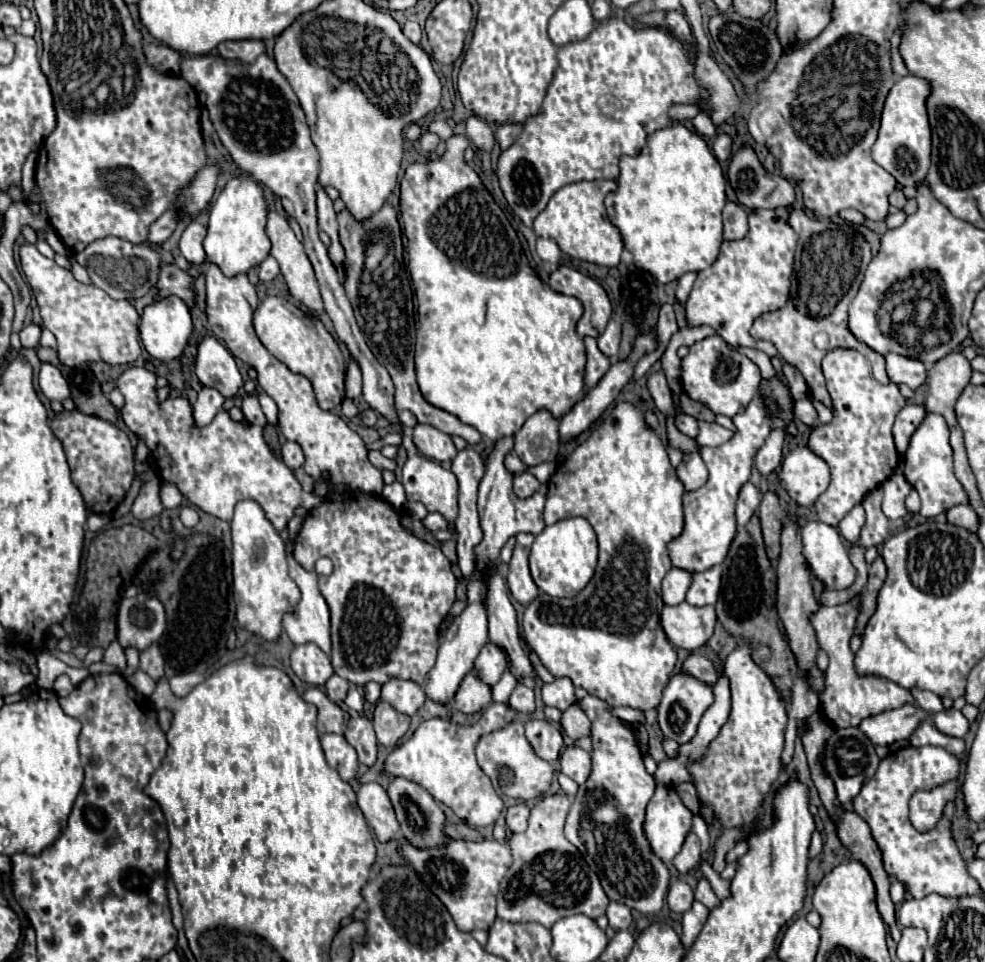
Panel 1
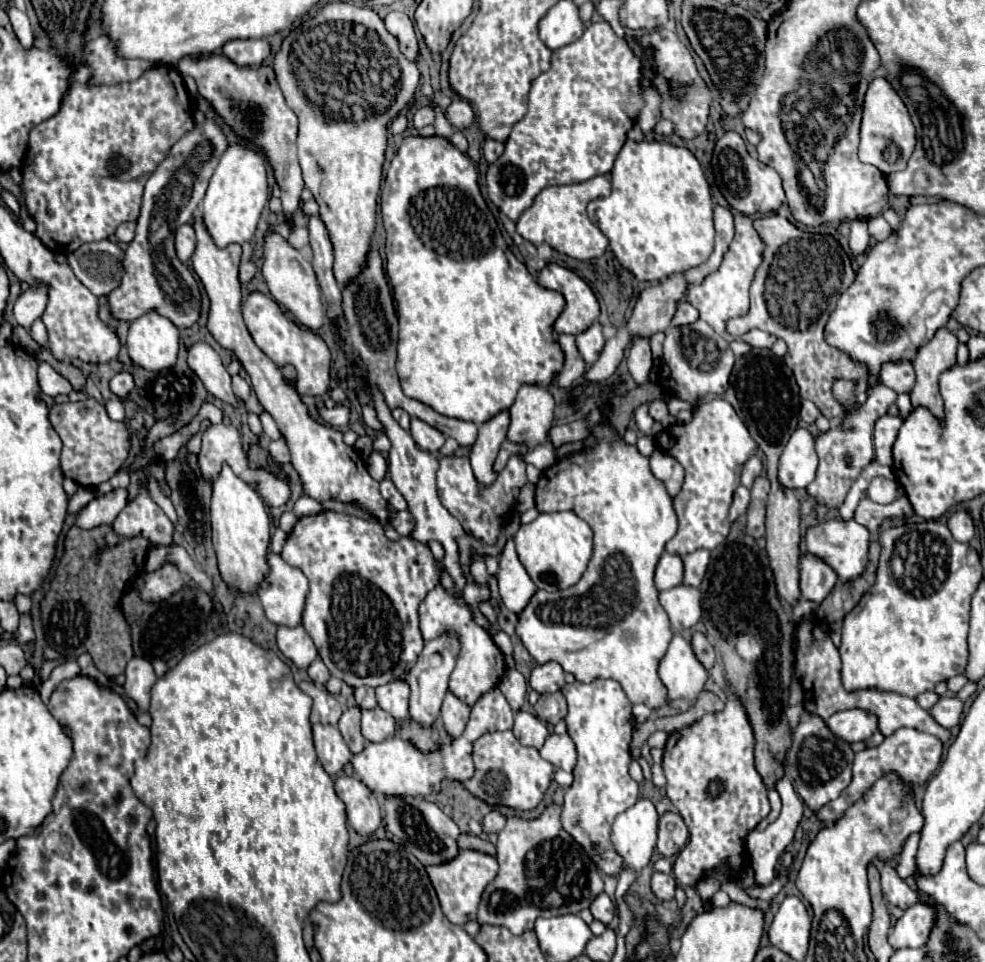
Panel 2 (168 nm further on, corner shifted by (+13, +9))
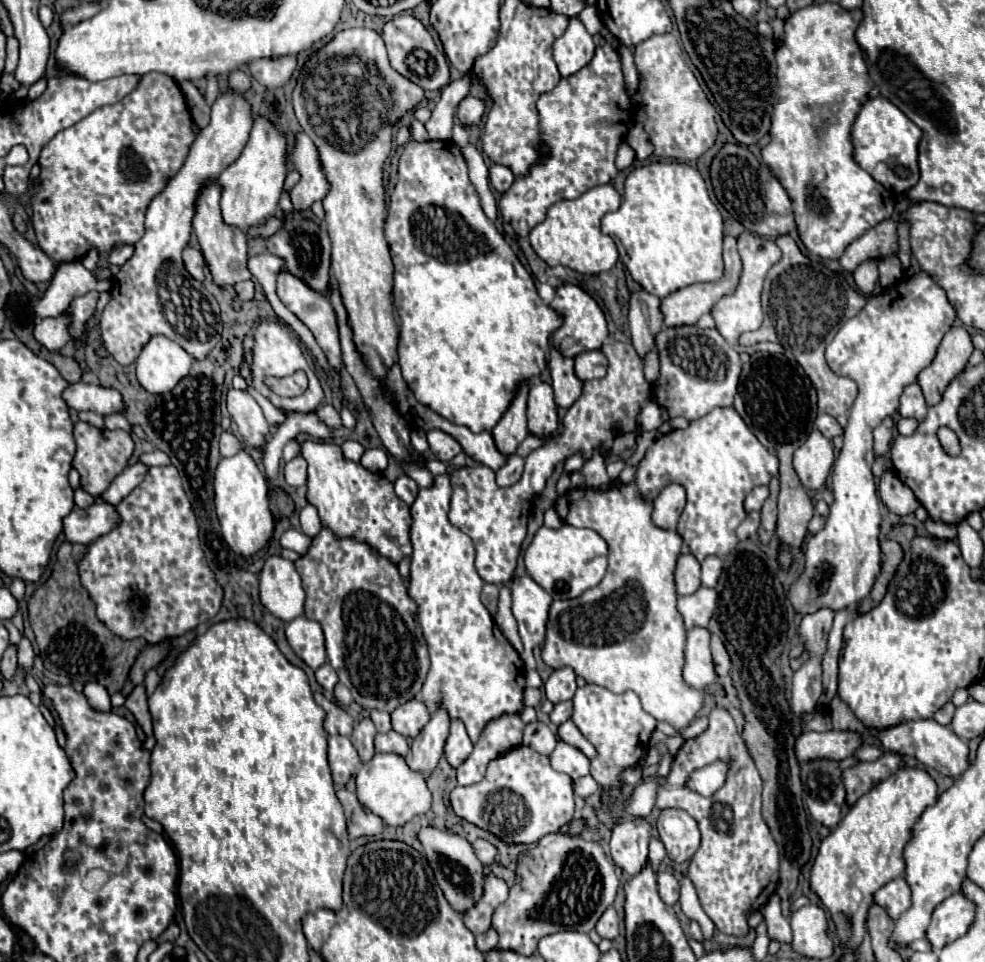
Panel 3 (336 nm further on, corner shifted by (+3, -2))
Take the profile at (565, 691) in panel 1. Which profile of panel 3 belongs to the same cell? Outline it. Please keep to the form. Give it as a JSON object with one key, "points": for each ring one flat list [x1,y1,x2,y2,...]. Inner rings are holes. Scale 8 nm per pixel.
{"points":[[562,666,562,668,556,668,548,682,544,684,546,688,546,696,550,702,562,702,562,700,570,700,576,692,576,674,572,668,568,666]]}

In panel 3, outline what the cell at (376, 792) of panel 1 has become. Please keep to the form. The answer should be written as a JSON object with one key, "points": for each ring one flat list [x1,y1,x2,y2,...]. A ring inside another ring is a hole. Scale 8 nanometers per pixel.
{"points":[[340,788,336,792,340,804,344,806,346,812,346,820,348,820,348,834,350,840,360,838,360,836,378,836,382,834,382,820,372,814,370,810,366,810,354,792,348,792,346,788]]}

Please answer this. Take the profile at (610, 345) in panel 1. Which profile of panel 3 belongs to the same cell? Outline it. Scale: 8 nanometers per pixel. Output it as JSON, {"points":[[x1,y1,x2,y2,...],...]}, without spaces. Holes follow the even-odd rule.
{"points":[[592,350,592,352,584,352,580,356,574,358,574,374,586,382,586,380,594,380,594,378,604,378,606,374,606,358,600,350]]}

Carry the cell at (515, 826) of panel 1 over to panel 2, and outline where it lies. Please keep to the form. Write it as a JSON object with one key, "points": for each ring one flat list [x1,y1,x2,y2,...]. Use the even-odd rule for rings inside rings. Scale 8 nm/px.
{"points":[[498,809,490,811,490,813,484,817,484,821,482,821,484,831,488,831,488,833,498,833,498,831,504,827,504,823,506,823,506,815,504,815,502,811,498,811]]}

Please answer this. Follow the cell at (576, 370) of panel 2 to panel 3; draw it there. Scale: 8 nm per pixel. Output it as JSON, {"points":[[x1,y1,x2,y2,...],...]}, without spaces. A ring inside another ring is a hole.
{"points":[[552,348,548,366,550,366,550,374,552,374,556,404,560,408,570,408,582,392,582,382,574,374,574,360,564,358,558,350]]}

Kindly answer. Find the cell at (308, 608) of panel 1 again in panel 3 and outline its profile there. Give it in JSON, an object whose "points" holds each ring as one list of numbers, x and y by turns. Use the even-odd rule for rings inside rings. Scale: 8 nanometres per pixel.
{"points":[[270,556,260,572,260,600,280,620,290,622,304,614,306,594,294,562]]}

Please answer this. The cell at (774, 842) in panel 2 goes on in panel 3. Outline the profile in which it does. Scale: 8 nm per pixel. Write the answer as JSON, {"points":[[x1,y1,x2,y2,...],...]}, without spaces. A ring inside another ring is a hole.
{"points":[[774,894,764,906,762,906,762,914,766,918,766,926,768,926,768,938,770,940,778,940,780,944,790,944,792,940,792,930,790,930,790,922,782,916,780,912,780,898,778,894]]}

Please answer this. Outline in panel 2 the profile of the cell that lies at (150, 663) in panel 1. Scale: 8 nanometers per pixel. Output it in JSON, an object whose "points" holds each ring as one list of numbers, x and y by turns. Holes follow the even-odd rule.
{"points":[[132,657,126,667,126,683,124,689,126,693,138,703,142,711,148,711,150,705,150,689,156,681,156,673,150,661,144,657]]}

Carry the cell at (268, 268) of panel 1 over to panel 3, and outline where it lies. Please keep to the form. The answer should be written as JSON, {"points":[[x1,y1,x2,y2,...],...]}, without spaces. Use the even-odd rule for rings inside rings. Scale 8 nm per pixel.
{"points":[[250,280,248,282,238,282,238,284,234,284,234,294,236,294,236,298,234,298,232,306,234,306,234,310,240,310,244,302,254,298,254,284]]}

